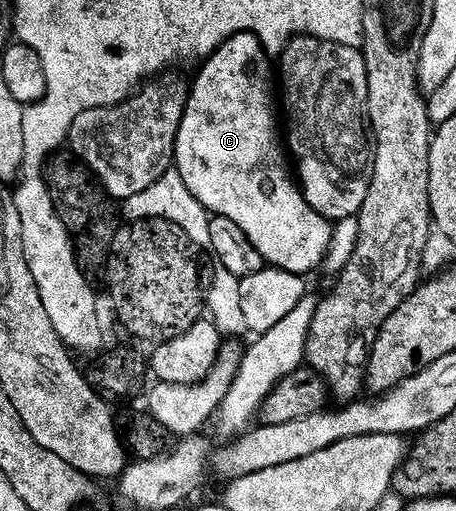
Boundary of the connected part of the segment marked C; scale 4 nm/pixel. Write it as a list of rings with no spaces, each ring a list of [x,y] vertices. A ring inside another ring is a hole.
[[[232,33],[225,38],[216,49],[212,50],[204,58],[205,61],[201,65],[201,70],[197,73],[193,85],[188,90],[185,98],[185,110],[181,116],[181,122],[177,128],[177,142],[173,144],[173,159],[177,173],[183,179],[183,183],[187,187],[187,191],[191,191],[191,195],[205,208],[210,214],[226,217],[231,219],[231,223],[236,225],[247,235],[247,239],[251,239],[251,243],[259,251],[259,255],[263,255],[263,259],[270,265],[279,269],[286,269],[288,273],[308,274],[308,269],[313,269],[325,257],[325,252],[329,249],[329,225],[325,222],[326,214],[324,212],[313,209],[305,202],[305,195],[301,192],[298,182],[294,180],[285,170],[285,161],[287,165],[287,157],[283,152],[283,145],[277,142],[277,129],[279,133],[279,121],[273,118],[273,101],[275,105],[275,97],[269,94],[269,61],[264,49],[262,49],[259,39],[254,33]]]

